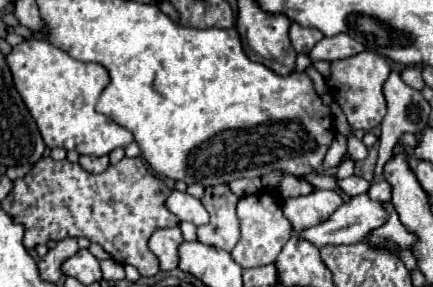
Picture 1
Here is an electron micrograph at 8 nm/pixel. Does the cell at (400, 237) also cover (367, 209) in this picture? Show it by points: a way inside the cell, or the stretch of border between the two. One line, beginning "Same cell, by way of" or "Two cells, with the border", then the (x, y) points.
Two cells, with the border (367, 240), (368, 235), (374, 229), (378, 229), (378, 227), (384, 225), (384, 223), (388, 220), (389, 213), (388, 210), (384, 207), (384, 203)

